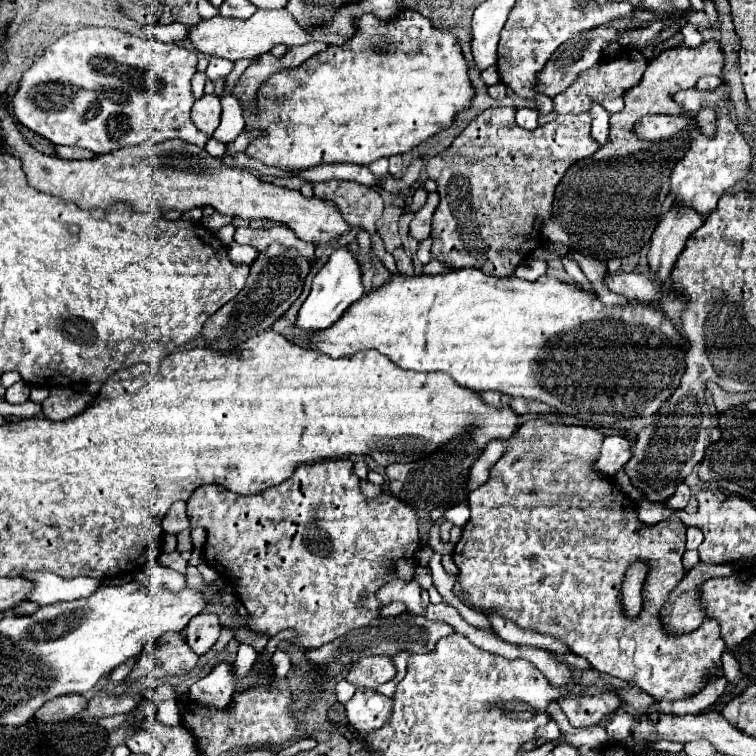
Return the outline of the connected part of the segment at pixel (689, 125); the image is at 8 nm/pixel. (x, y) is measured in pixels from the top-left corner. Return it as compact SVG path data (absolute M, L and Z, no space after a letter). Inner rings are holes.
M722 82L716 90L688 88L688 90L680 90L674 96L674 102L682 108L682 114L652 114L652 116L644 116L636 122L634 134L644 142L668 140L680 132L686 132L686 136L688 136L690 146L670 172L668 196L672 198L674 208L688 208L688 210L698 212L700 216L708 216L708 214L716 212L718 200L732 186L736 186L740 180L744 180L746 174L754 166L752 148L742 138L742 134L738 132L738 126L730 118L728 100L730 100L730 84L728 82ZM708 106L712 106L716 110L716 132L712 136L704 134L704 130L700 128L700 122L698 122L698 114Z

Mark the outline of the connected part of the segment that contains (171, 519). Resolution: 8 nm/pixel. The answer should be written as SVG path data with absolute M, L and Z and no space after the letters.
M176 502L168 510L168 516L164 516L164 520L162 520L162 528L168 534L178 534L178 532L190 528L190 520L186 516L186 502Z

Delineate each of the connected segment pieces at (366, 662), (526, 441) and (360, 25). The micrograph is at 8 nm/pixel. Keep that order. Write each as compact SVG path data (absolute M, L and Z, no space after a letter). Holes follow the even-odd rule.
M366 656L350 666L346 680L356 688L378 688L394 676L392 660L388 656Z
M532 418L528 422L524 422L516 434L516 438L512 440L512 444L508 446L508 450L504 452L504 456L494 464L494 468L490 470L490 476L486 480L484 486L476 488L470 492L468 496L468 506L470 506L470 520L462 530L462 538L454 548L454 564L458 566L458 578L454 584L454 596L458 596L460 600L466 602L466 606L474 608L474 610L482 610L492 612L502 616L504 620L514 622L518 628L522 630L530 630L530 632L538 632L538 634L548 634L560 642L564 642L568 646L570 652L586 658L596 670L606 672L610 676L616 676L620 680L632 680L636 686L640 686L644 692L648 692L650 696L654 696L658 702L662 700L678 700L678 698L688 698L696 692L702 690L704 678L708 676L708 672L714 668L714 664L720 666L720 654L724 650L724 640L720 636L720 624L714 618L704 618L704 622L700 624L700 628L688 632L688 634L672 634L666 630L666 626L662 624L662 616L660 610L664 608L664 604L670 600L672 590L682 582L686 570L682 568L682 554L684 554L684 544L686 544L686 526L682 524L680 518L672 516L666 518L658 524L644 524L638 518L636 512L636 504L620 492L620 488L616 486L616 482L604 474L600 474L596 470L596 460L600 456L600 448L604 442L604 434L600 434L596 428L588 428L588 426L564 426L564 424L550 424L538 418ZM634 562L642 562L648 566L648 574L642 586L642 594L646 598L642 598L642 610L636 618L630 618L624 614L624 604L622 598L618 598L622 594L622 582L626 576L626 570L634 564Z
M408 8L398 12L394 20L378 20L378 16L364 14L356 18L354 26L356 34L346 44L330 44L304 64L274 72L258 88L254 106L240 102L244 130L264 132L248 144L246 156L284 172L308 170L320 164L368 166L382 156L408 152L436 132L452 126L456 112L470 106L474 90L456 36L436 30L428 18Z

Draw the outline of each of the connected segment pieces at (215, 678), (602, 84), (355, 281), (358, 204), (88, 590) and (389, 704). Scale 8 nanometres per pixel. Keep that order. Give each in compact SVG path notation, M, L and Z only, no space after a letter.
M218 662L212 666L210 674L200 678L190 686L190 700L224 708L232 698L238 684L236 668L228 662Z
M624 48L618 52L618 56L614 60L604 60L604 62L598 62L596 66L584 70L582 76L566 92L554 96L552 98L554 112L556 114L582 114L582 112L590 110L590 102L602 104L608 112L620 112L624 108L622 94L640 82L644 70L646 70L646 58L642 56L642 52Z
M342 246L342 248L336 248L328 262L320 268L320 272L314 276L312 280L312 290L310 290L310 296L306 298L306 302L302 304L300 312L298 312L298 320L296 320L296 326L304 332L314 332L314 330L324 330L328 326L332 326L342 314L344 310L354 304L360 296L364 294L364 284L362 284L362 268L360 264L356 262L354 254Z
M330 180L314 184L314 196L334 202L346 224L366 228L370 234L374 234L374 224L382 216L384 208L376 188L368 188L358 182Z
M48 572L26 574L26 578L34 582L34 592L32 592L30 600L38 602L40 606L62 602L62 600L88 598L102 586L102 582L98 582L96 578L64 580L56 574L48 574Z
M358 690L346 704L346 716L356 730L372 732L382 728L392 716L394 700L376 690Z

